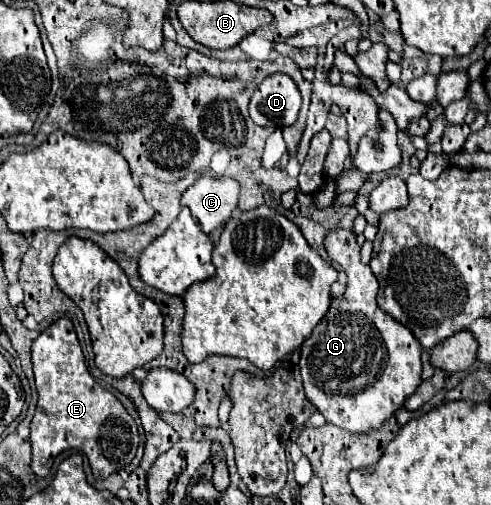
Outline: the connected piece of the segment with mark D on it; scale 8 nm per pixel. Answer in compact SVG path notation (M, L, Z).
M285 73L269 75L255 91L249 103L251 119L257 125L287 127L299 117L301 93L293 79Z

